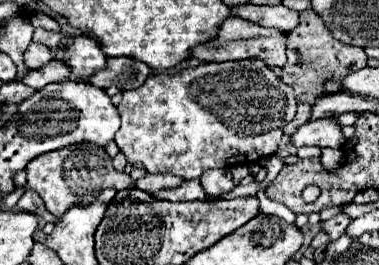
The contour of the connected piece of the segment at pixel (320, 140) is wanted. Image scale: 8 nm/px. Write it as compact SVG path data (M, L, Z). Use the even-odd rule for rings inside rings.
M332 118L310 120L290 136L290 144L296 148L302 148L302 146L342 148L342 144L344 144L342 128Z

